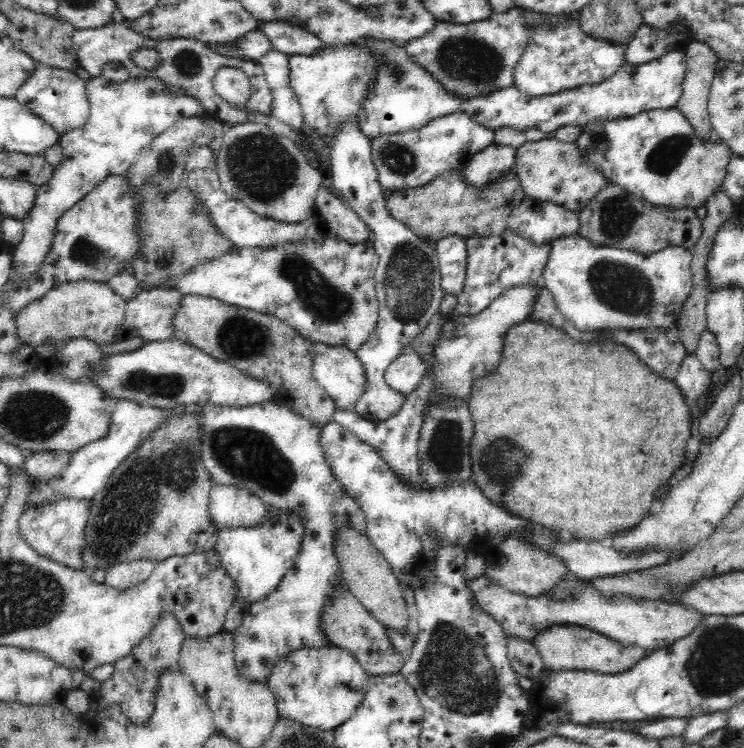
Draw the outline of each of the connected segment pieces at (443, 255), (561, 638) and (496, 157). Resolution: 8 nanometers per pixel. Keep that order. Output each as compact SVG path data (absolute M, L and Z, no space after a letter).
M446 236L433 244L439 260L442 292L458 296L466 278L466 242L460 236Z
M552 625L535 636L533 645L541 655L545 671L580 669L598 671L605 675L615 675L632 668L636 662L648 655L643 648L623 645L608 636L576 625Z
M492 143L477 152L465 164L463 172L466 183L474 188L486 188L496 182L504 172L512 171L516 149Z

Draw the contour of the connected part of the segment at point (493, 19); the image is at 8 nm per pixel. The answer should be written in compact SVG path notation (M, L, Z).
M515 6L506 12L495 12L486 20L475 23L456 24L437 21L437 25L430 32L420 38L409 40L402 44L402 47L408 52L410 59L414 59L414 62L428 69L428 73L438 80L440 85L446 87L446 91L460 99L473 99L490 94L499 88L511 87L514 82L514 67L527 47L531 26L540 23L553 25L558 19L557 15L542 15Z

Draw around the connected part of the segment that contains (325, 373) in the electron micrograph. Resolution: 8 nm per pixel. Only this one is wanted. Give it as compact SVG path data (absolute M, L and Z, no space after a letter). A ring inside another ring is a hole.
M313 343L312 372L338 409L350 410L365 387L364 369L355 351L343 346Z

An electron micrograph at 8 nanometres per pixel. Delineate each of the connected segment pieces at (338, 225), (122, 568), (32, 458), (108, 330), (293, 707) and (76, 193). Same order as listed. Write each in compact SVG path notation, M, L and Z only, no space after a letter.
M323 185L317 193L315 209L324 217L330 233L350 244L364 244L372 239L368 225L360 219L342 198Z
M152 559L129 560L108 567L105 585L116 589L127 589L143 583L156 568Z
M28 452L23 468L34 480L47 481L58 476L69 463L70 454L66 452Z
M91 280L64 282L30 303L16 316L17 336L34 347L47 340L60 346L74 339L92 340L98 346L108 344L123 323L127 306L124 297L116 294L108 283Z
M303 648L292 652L272 668L267 686L276 699L280 719L333 732L354 716L368 691L369 676L346 649Z
M103 76L88 78L85 81L87 99L89 102L89 115L82 127L72 129L59 138L59 145L63 152L63 159L58 166L53 167L54 176L46 184L36 190L36 200L34 208L23 221L23 240L17 245L13 254L13 271L18 273L22 279L27 279L30 275L38 272L46 256L50 254L56 234L55 228L58 220L62 218L64 212L68 212L84 196L88 195L98 184L101 184L108 176L125 177L128 168L136 160L142 148L148 146L161 132L176 124L178 120L191 116L205 116L207 114L204 105L191 96L174 96L167 92L167 86L163 80L154 79L150 76L140 78L128 78L124 82L112 82Z

